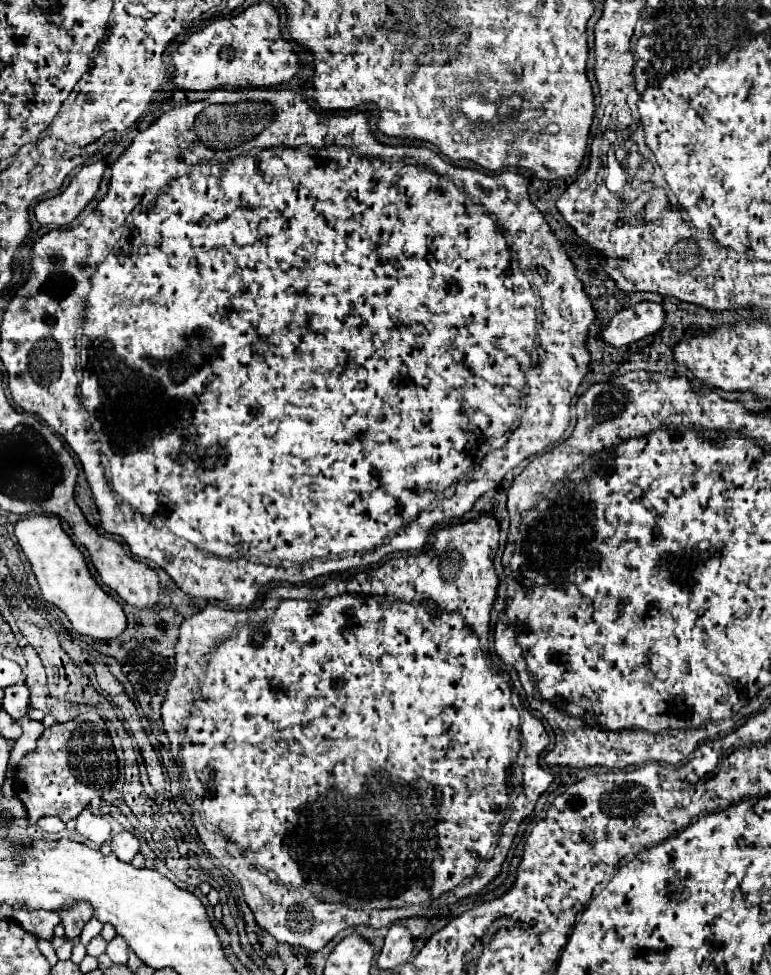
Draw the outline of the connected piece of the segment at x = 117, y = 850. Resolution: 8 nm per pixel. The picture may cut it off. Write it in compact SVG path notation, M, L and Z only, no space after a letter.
M130 832L116 834L110 844L112 844L112 852L124 862L130 862L134 858L134 854L140 850L140 842Z

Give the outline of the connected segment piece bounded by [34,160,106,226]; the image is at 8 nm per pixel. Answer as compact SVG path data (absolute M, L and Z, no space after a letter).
M100 160L82 170L70 180L70 186L52 198L46 198L34 206L34 216L42 226L68 226L84 210L84 206L96 196L106 162Z

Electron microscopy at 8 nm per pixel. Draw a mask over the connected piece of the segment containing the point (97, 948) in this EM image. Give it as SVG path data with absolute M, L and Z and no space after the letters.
M101 935L96 936L86 946L87 953L92 956L98 957L100 954L105 953L107 942Z

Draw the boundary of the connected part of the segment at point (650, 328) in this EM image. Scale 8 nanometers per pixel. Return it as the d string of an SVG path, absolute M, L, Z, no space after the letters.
M642 302L614 314L610 324L600 330L600 338L614 348L628 346L644 336L656 334L664 324L664 318L666 312L660 304Z

